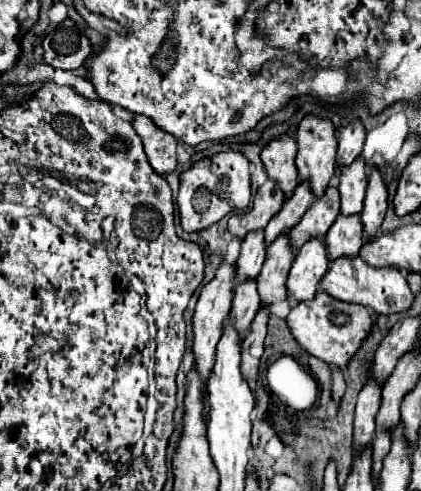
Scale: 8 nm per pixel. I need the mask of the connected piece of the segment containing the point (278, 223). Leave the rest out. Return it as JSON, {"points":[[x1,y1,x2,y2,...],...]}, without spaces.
{"points":[[307,179,301,181,295,187,295,193,289,199,285,199,281,211,275,217,271,217,269,225,265,227,267,245,271,241,275,241,275,237,279,233,283,233,283,229,291,229,291,225,295,225,295,221,299,221,299,217,303,217,303,213,309,209,313,199,315,199,315,195,311,191,311,185,307,183]]}

